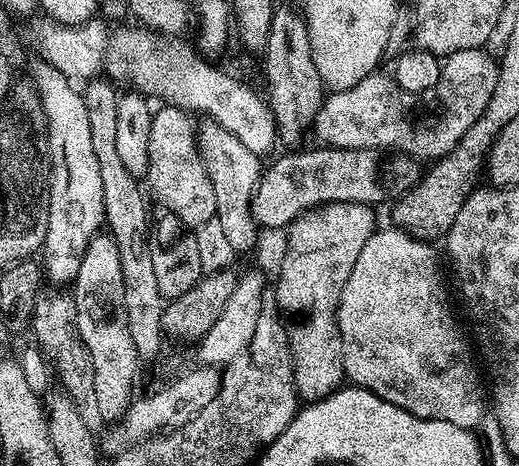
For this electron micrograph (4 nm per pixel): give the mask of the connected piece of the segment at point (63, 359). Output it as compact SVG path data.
M42 293L37 299L33 309L33 321L31 331L37 339L36 345L57 365L61 373L61 382L64 393L68 394L77 403L83 420L90 428L97 428L103 422L99 408L95 408L95 392L93 391L93 369L91 368L91 356L79 336L77 317L75 316L75 304L72 293L48 294Z

